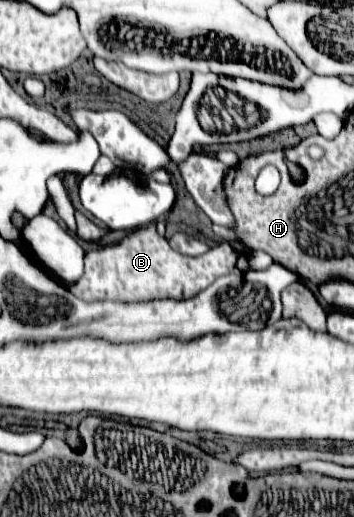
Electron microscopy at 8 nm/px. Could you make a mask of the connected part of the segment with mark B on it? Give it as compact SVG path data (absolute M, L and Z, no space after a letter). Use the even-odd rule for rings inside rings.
M147 224L131 230L119 244L85 252L85 272L75 284L69 286L69 292L85 302L141 302L159 298L187 300L197 296L209 284L213 284L215 278L229 274L231 268L247 272L249 260L245 254L237 252L229 242L221 242L201 256L181 256L179 252L171 250L163 236L157 234L155 224Z

